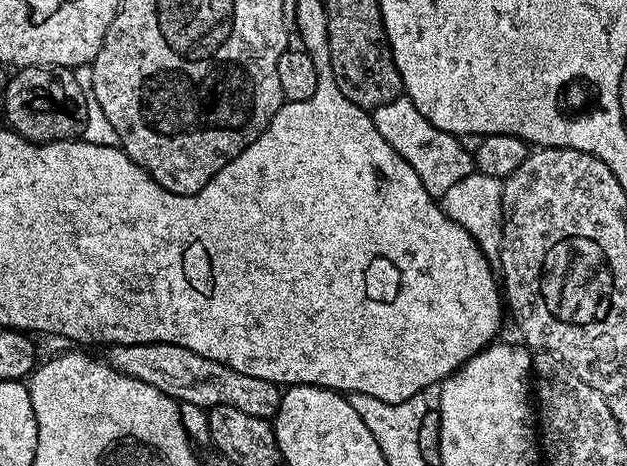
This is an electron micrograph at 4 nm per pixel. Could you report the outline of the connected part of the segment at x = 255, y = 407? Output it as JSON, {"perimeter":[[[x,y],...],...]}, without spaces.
{"perimeter":[[[112,344],[105,349],[105,352],[104,360],[110,367],[123,372],[125,376],[156,386],[156,390],[181,401],[183,405],[195,404],[203,410],[215,406],[236,406],[236,410],[244,410],[244,414],[252,414],[261,420],[270,420],[278,412],[282,401],[279,385],[264,382],[264,378],[252,378],[252,374],[240,374],[240,370],[232,370],[212,358],[192,354],[192,350],[184,346]]]}

